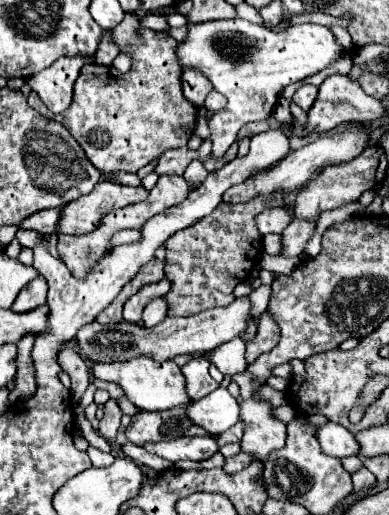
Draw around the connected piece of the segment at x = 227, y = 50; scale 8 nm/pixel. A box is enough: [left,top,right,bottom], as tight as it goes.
[178,20,340,158]

